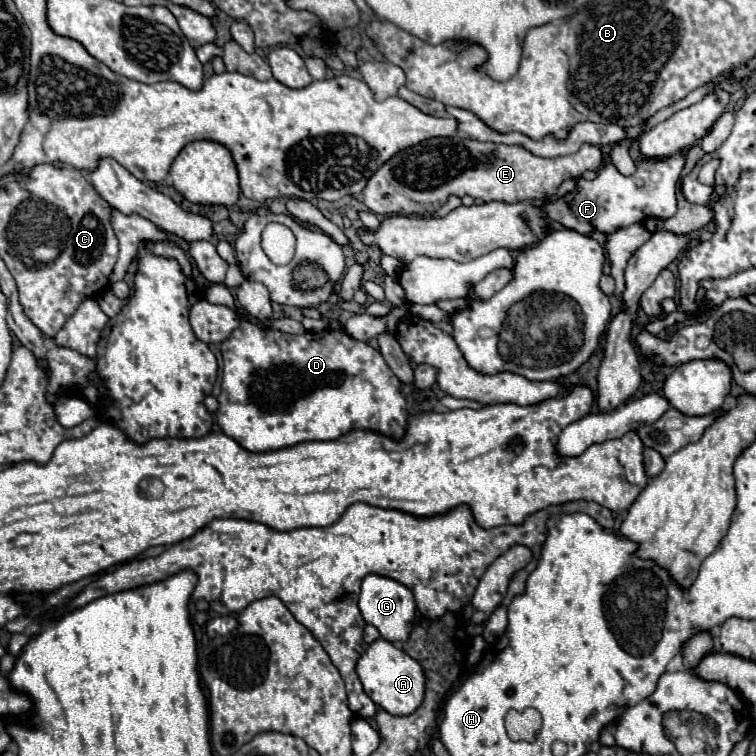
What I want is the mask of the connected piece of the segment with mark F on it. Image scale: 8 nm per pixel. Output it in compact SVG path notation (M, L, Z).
M676 153L666 159L642 159L636 163L636 173L624 177L618 169L606 161L594 181L576 179L576 189L554 201L544 205L548 219L562 223L568 229L578 233L612 233L616 229L630 227L634 223L642 223L646 217L666 219L676 213L676 183L684 165L684 155Z

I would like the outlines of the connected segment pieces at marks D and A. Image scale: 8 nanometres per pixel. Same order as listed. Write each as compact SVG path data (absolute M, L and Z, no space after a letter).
M240 321L238 329L220 345L220 351L224 357L222 389L228 395L218 397L216 423L244 449L262 453L302 441L332 441L342 433L350 433L350 429L372 429L396 439L404 435L408 411L398 377L386 365L380 351L364 341L352 339L340 329L288 335L278 329L264 329L250 321Z
M376 639L358 659L356 673L364 685L366 695L390 715L410 715L424 699L424 671L416 659L386 639Z

